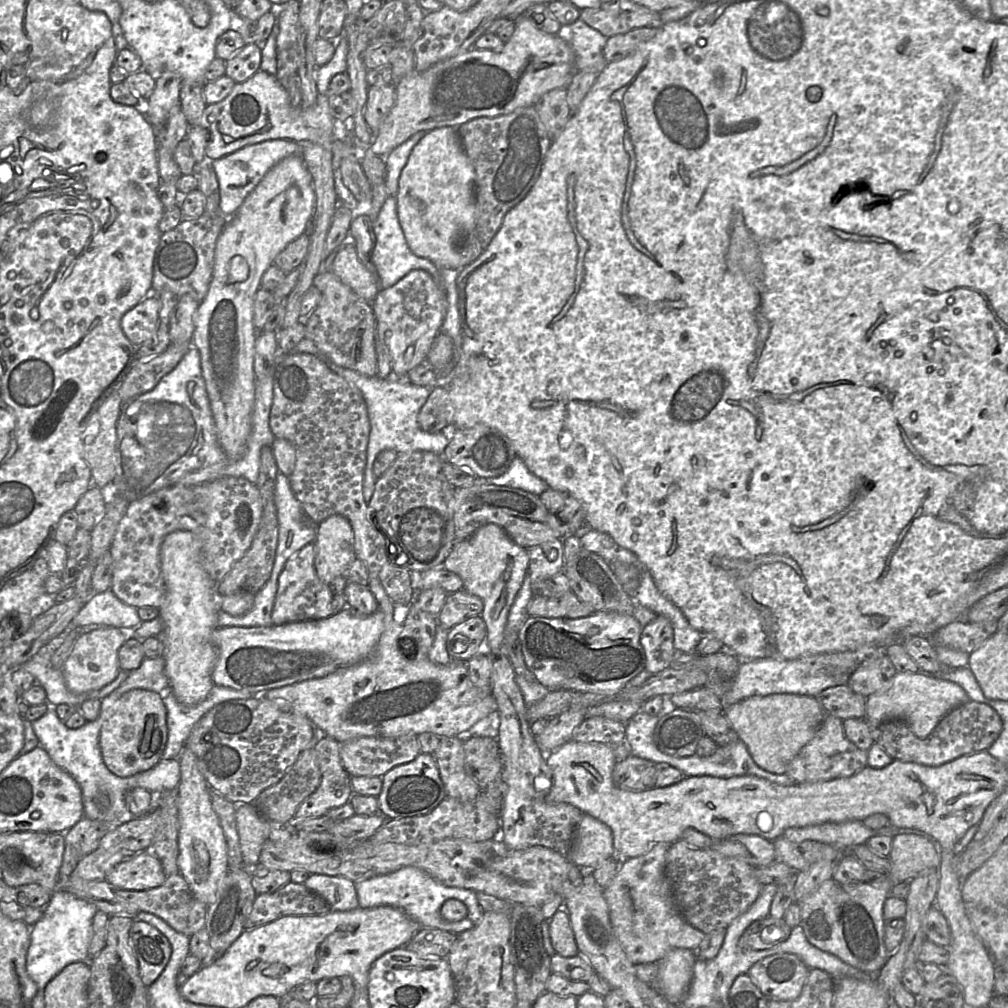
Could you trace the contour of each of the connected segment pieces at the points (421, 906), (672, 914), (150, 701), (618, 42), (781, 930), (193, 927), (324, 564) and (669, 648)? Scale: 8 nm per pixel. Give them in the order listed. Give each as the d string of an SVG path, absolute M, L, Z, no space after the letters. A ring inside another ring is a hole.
M406 866L389 874L355 882L355 888L359 907L373 908L387 905L398 908L418 922L421 928L438 928L447 931L447 924L455 924L455 922L444 919L440 912L441 906L448 899L457 899L463 902L468 910L467 918L474 925L480 921L484 913L478 903L475 891L446 886L423 869L413 866Z
M656 843L645 854L623 859L616 875L609 885L603 889L613 930L628 960L634 965L657 963L673 948L686 948L697 951L705 937L703 932L690 925L682 917L676 906L672 888L665 873L665 860L669 845Z
M133 689L124 693L111 707L110 716L103 723L99 734L99 746L106 767L116 776L125 778L153 768L161 759L167 742L166 708L162 694Z
M646 26L607 39L603 55L607 63L619 61L634 52L639 45L652 39L659 26Z
M767 916L752 922L743 932L738 947L742 951L763 950L787 940L792 928L783 918Z
M180 872L167 876L165 882L156 888L143 891L125 889L116 889L116 891L118 896L135 904L140 912L148 912L160 917L173 929L189 937L205 928L208 906L193 895Z
M332 515L316 527L314 566L319 579L330 584L335 577L345 575L356 558L354 533L342 515Z
M657 615L642 628L640 644L646 656L645 671L656 674L670 666L677 654L673 637L672 624L663 615Z

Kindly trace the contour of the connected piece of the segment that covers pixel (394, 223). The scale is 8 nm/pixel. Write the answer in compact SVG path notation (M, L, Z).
M388 196L377 217L372 222L375 246L371 260L376 267L376 277L381 290L388 289L415 269L430 273L440 285L439 268L426 258L418 257L409 248L397 214L395 196Z

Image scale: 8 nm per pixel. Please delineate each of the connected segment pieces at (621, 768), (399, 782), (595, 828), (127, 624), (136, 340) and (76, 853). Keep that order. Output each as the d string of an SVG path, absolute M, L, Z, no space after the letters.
M631 754L626 759L616 762L612 771L612 780L621 790L647 790L655 786L658 773L663 767Z
M420 753L411 762L396 766L381 776L382 790L377 796L379 811L386 819L421 816L431 812L447 796L432 754Z
M583 814L567 856L573 864L592 872L604 860L615 856L611 828L597 818Z
M106 590L91 594L71 621L70 628L108 626L130 632L141 622L137 608L123 603L111 590Z
M152 292L122 316L121 329L133 345L139 347L155 335L159 324L159 310L160 300L158 295Z
M83 817L65 835L65 850L61 866L61 877L72 874L78 863L97 849L100 839L106 832L97 820Z

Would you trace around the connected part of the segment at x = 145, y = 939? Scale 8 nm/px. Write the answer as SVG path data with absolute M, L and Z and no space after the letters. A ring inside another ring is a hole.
M134 919L130 939L137 957L139 974L145 986L151 986L170 960L172 947L168 938L154 926Z

